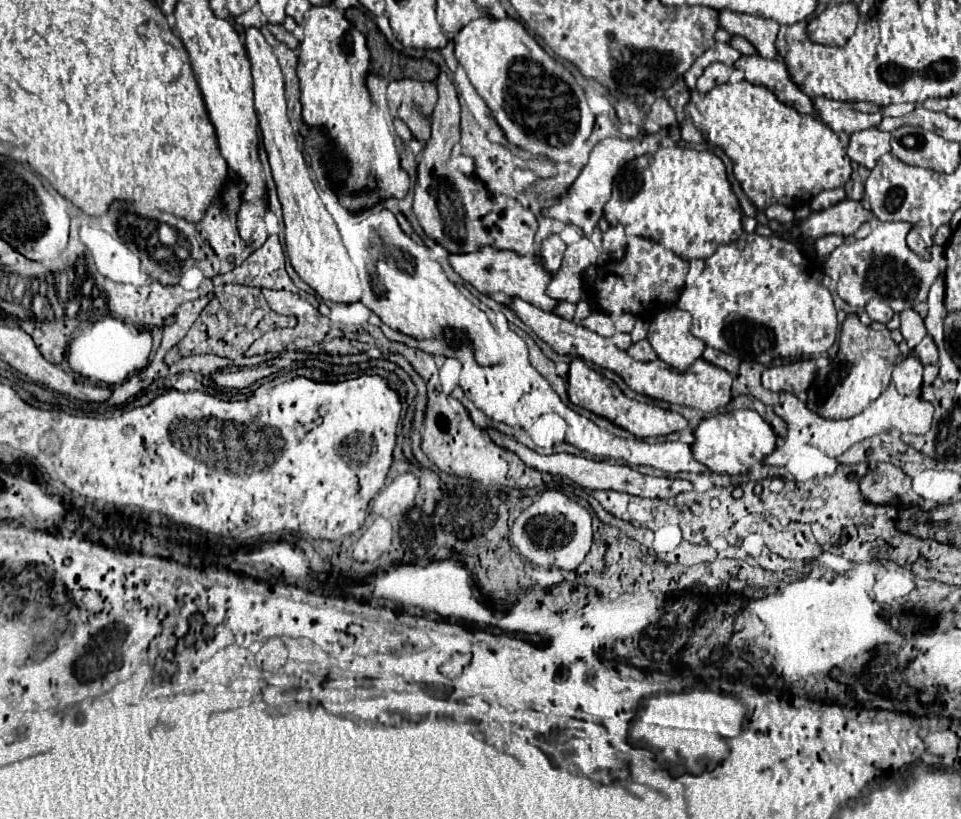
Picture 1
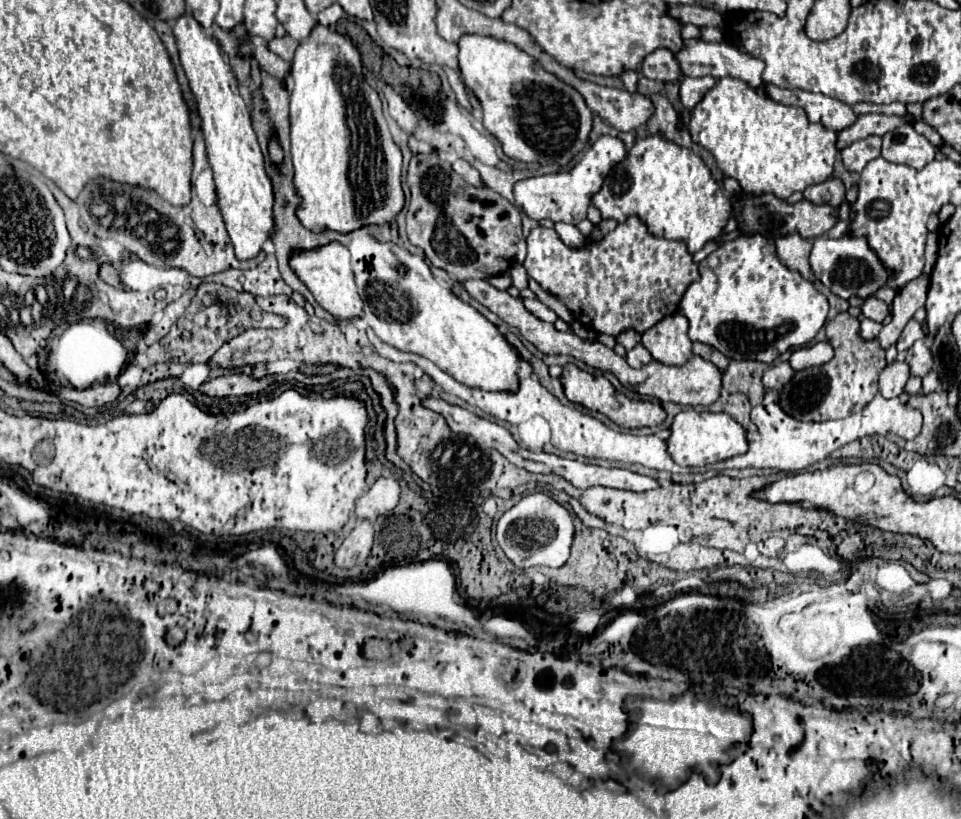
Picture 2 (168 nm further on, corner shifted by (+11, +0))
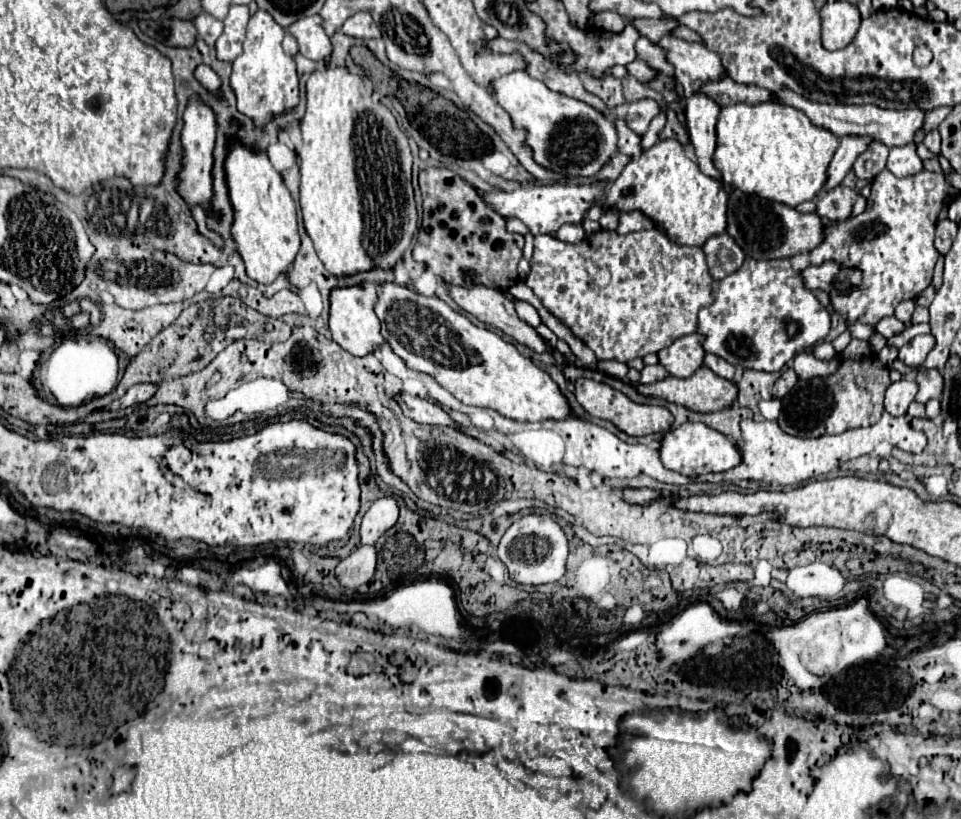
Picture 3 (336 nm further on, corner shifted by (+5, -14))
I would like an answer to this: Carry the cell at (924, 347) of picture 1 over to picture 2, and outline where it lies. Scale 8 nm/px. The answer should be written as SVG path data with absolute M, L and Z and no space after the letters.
M916 340L916 344L912 344L912 348L908 348L906 362L908 362L910 372L914 376L924 376L924 374L930 372L930 368L932 368L932 354L930 354L930 348L926 346L924 340Z

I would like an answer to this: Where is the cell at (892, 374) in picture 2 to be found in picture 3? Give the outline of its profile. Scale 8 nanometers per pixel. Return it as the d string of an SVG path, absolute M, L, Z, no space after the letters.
M900 380L890 384L890 388L886 390L886 400L884 400L884 408L886 412L890 412L892 416L904 416L908 412L910 402L914 402L914 396L918 392L918 384L912 380Z

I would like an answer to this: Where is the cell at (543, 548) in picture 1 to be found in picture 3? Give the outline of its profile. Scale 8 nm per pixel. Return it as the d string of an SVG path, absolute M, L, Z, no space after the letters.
M524 516L514 522L498 544L498 558L506 564L510 578L524 586L538 586L548 582L558 582L566 572L568 540L562 528L550 516Z

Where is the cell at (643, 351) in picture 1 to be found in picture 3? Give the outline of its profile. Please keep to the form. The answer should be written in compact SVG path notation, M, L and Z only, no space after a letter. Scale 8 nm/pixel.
M656 364L656 366L644 366L640 384L652 384L652 382L664 380L664 378L668 378L668 376L670 376L670 372L668 372L662 364Z

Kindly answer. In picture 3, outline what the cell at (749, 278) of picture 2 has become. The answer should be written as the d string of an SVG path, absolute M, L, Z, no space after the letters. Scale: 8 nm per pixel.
M746 258L740 270L712 284L714 304L698 314L698 332L706 336L704 350L726 358L734 366L778 372L800 350L826 338L830 314L818 298L804 288L790 260Z

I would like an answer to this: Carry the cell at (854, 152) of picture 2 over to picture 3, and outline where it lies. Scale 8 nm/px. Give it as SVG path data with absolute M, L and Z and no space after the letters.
M870 142L868 148L854 162L856 176L862 178L862 180L872 180L874 176L878 176L886 166L888 150L890 150L888 146L882 146L878 142Z

